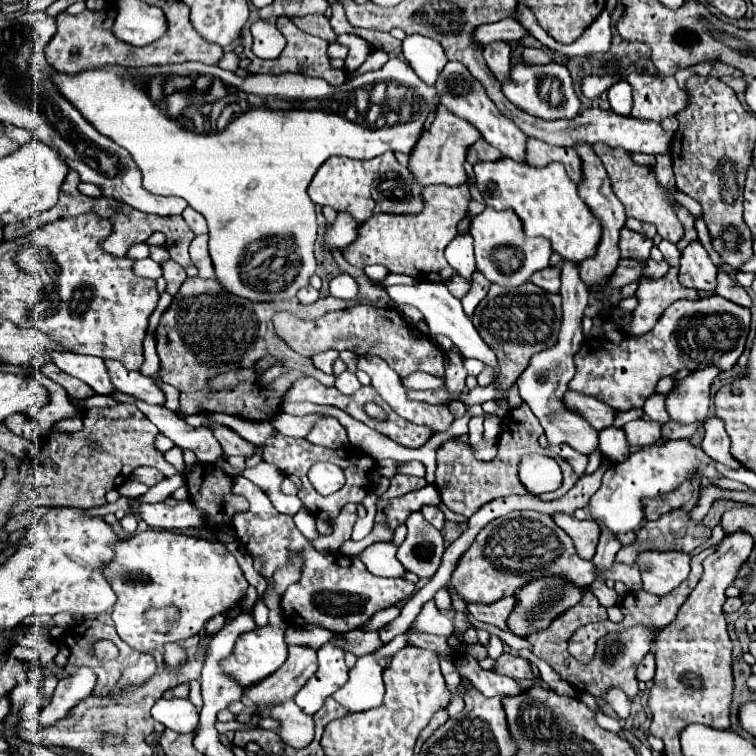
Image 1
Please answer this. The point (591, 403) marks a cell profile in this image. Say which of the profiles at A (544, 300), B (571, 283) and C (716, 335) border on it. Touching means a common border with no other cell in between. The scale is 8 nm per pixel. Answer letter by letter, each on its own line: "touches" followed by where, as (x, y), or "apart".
A: apart
B: touches (577, 412)
C: touches (596, 397)

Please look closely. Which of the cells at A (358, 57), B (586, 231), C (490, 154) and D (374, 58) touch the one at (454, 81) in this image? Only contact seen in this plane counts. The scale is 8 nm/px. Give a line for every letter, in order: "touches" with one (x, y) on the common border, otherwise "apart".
A: apart
B: touches (514, 160)
C: touches (493, 146)
D: apart

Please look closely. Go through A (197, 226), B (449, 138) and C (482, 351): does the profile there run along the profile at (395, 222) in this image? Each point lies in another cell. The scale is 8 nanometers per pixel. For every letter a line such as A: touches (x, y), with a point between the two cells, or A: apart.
A: apart
B: touches (445, 184)
C: touches (431, 281)

